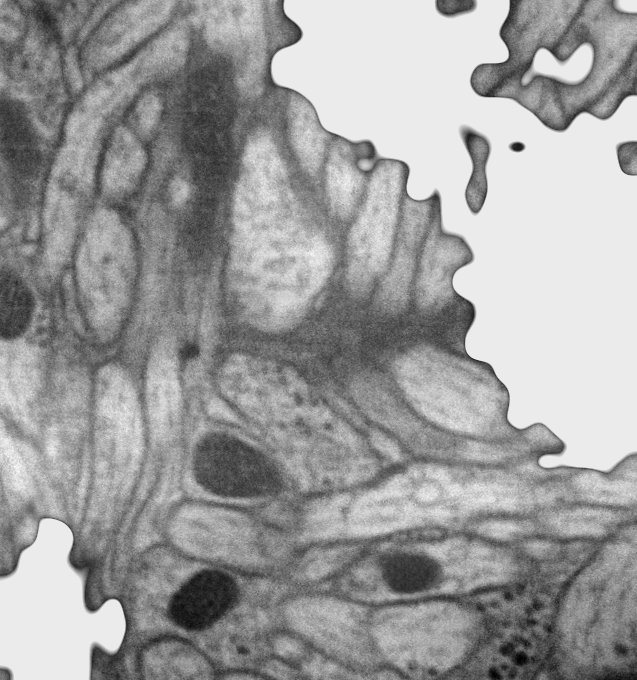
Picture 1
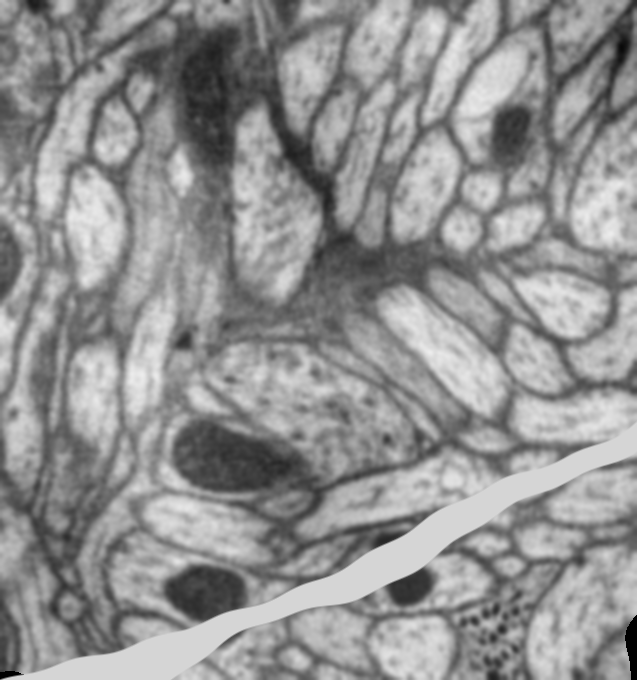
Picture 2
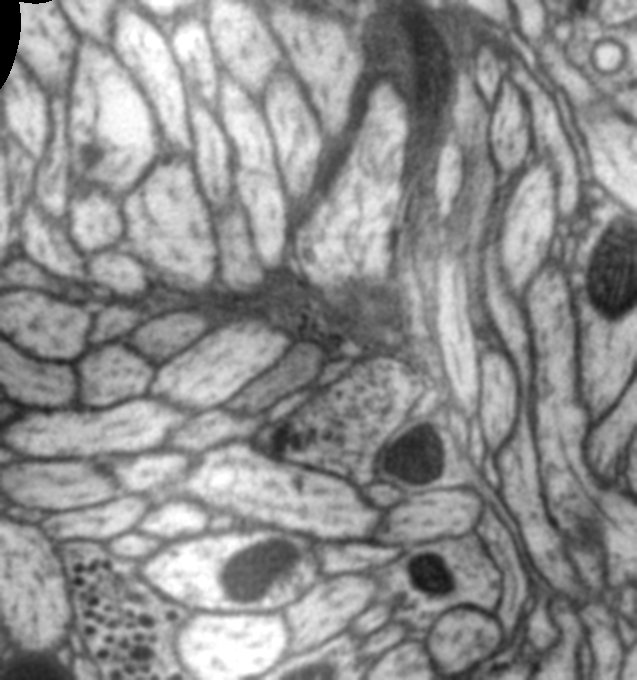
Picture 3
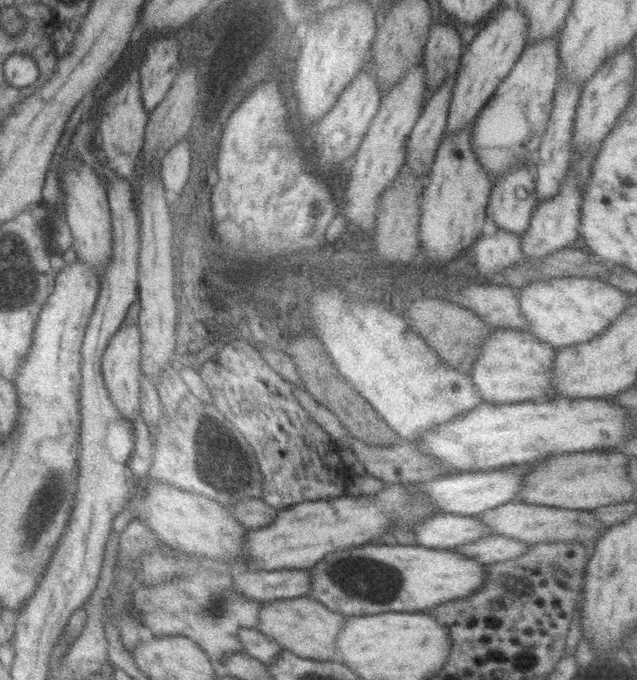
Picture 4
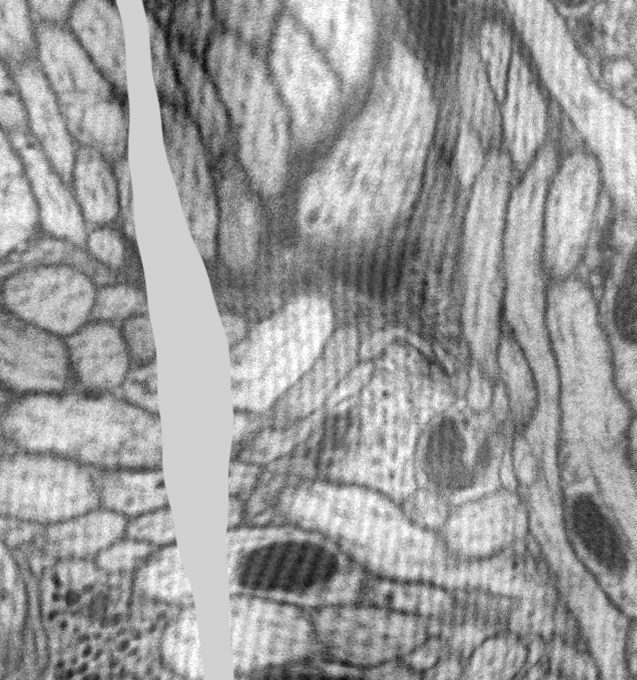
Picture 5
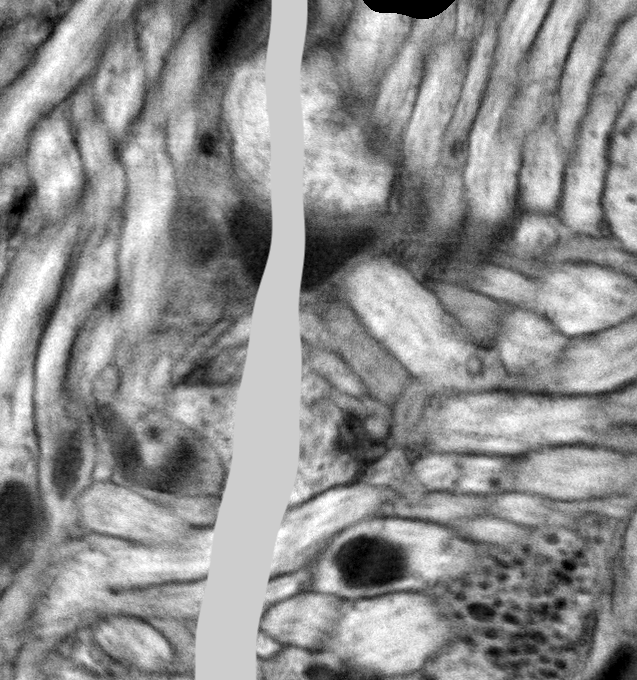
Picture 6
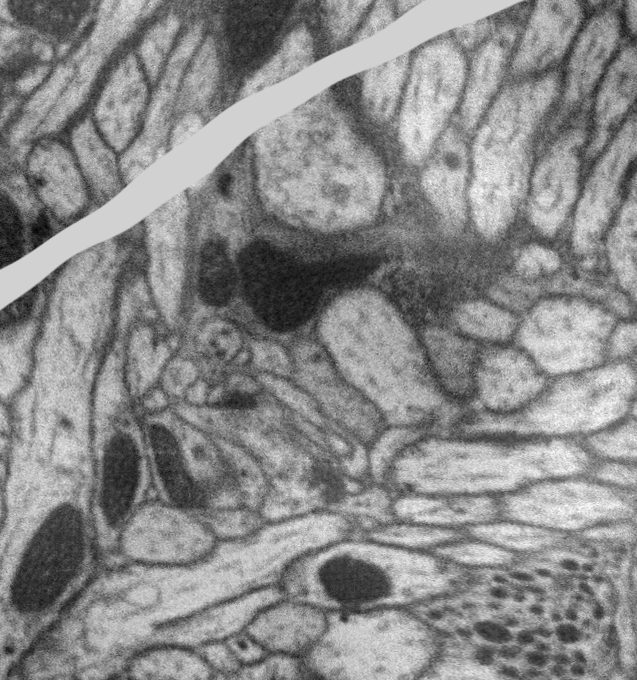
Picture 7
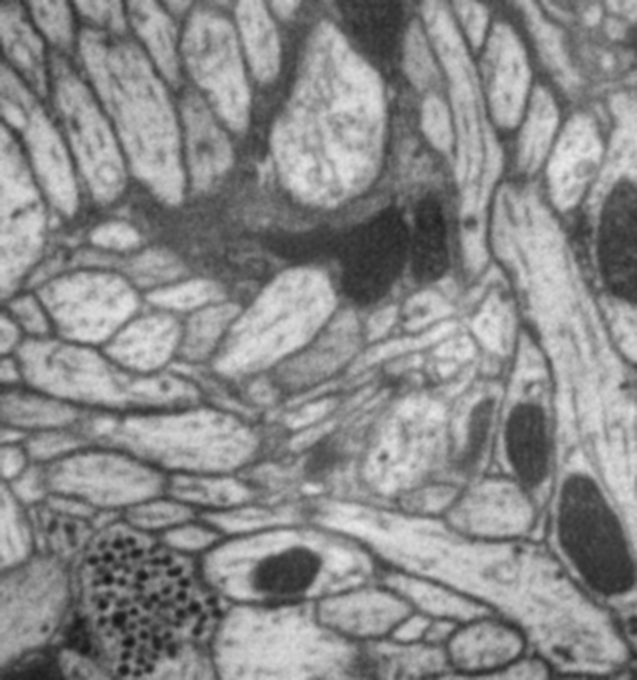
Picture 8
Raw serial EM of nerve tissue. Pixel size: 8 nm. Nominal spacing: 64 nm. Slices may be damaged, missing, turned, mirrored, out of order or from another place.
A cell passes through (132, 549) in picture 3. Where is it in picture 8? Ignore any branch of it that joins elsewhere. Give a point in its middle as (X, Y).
(193, 538)

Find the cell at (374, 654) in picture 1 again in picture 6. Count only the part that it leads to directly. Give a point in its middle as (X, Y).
(314, 622)

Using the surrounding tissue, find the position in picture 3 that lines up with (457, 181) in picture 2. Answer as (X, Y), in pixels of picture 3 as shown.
(129, 231)

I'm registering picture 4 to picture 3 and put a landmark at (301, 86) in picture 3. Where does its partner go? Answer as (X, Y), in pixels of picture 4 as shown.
(341, 100)

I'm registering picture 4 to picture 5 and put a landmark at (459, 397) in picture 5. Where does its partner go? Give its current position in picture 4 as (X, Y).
(192, 391)

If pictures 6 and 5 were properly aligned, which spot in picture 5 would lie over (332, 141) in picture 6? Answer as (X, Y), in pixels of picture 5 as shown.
(371, 125)

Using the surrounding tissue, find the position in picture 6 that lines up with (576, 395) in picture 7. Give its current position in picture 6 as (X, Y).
(588, 354)

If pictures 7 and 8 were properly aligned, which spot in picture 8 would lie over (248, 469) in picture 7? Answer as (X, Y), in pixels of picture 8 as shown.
(395, 448)

